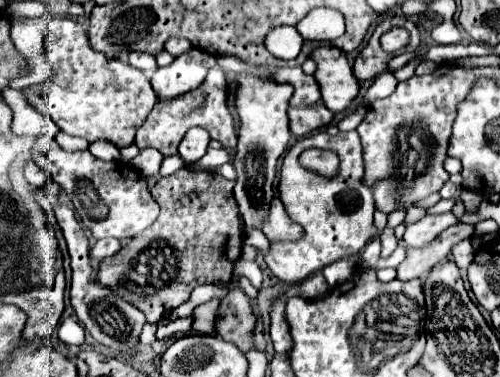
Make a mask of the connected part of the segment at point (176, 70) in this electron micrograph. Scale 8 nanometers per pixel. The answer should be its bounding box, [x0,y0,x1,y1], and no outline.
[151,49,215,99]

